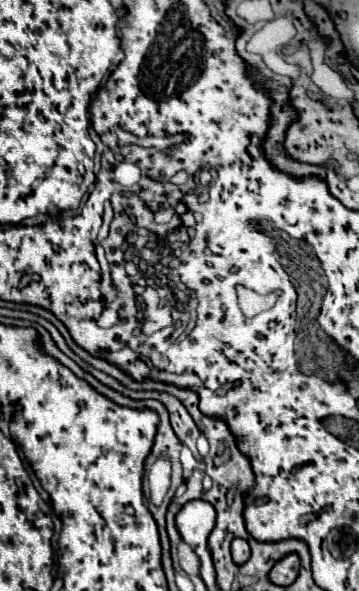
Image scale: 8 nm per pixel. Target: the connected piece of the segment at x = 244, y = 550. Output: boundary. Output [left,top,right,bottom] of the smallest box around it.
[230,538,250,566]

